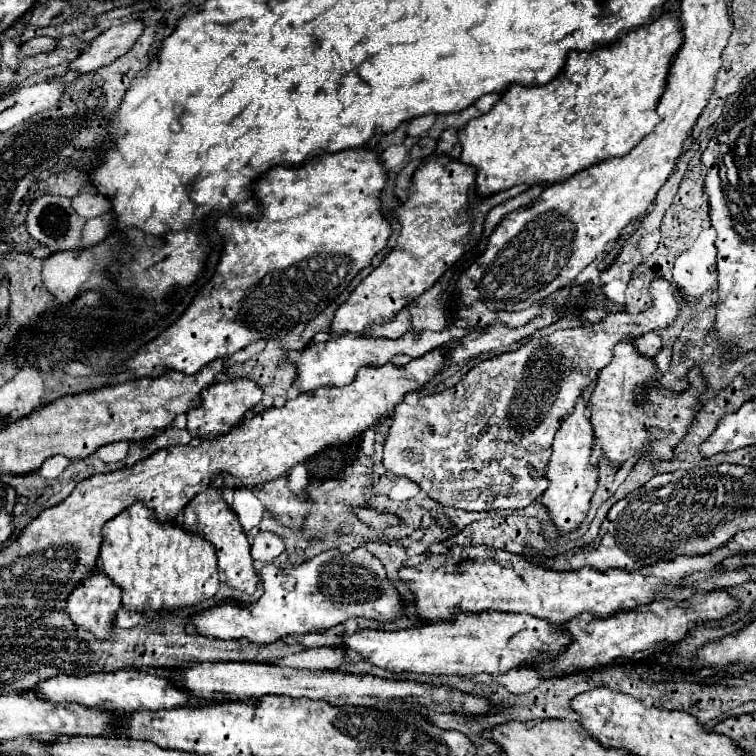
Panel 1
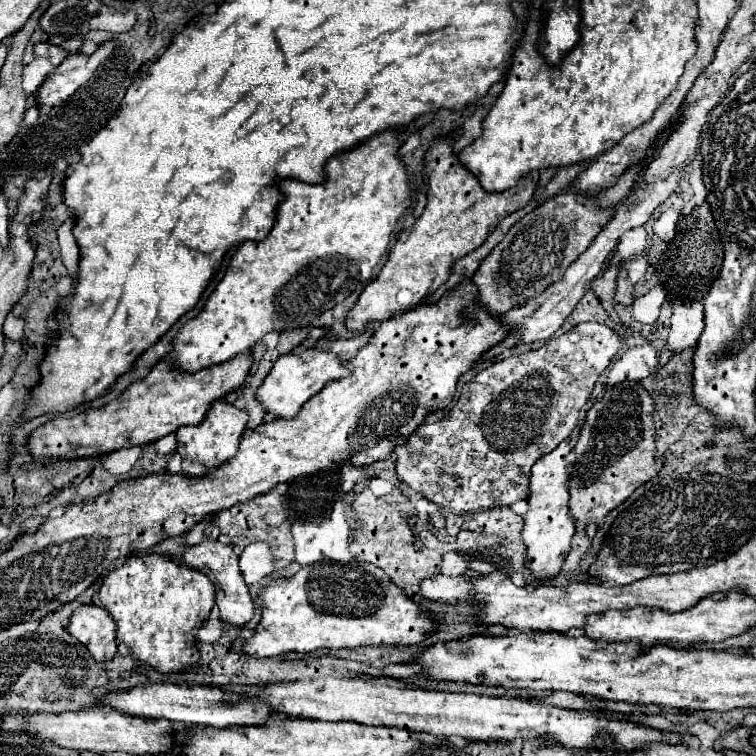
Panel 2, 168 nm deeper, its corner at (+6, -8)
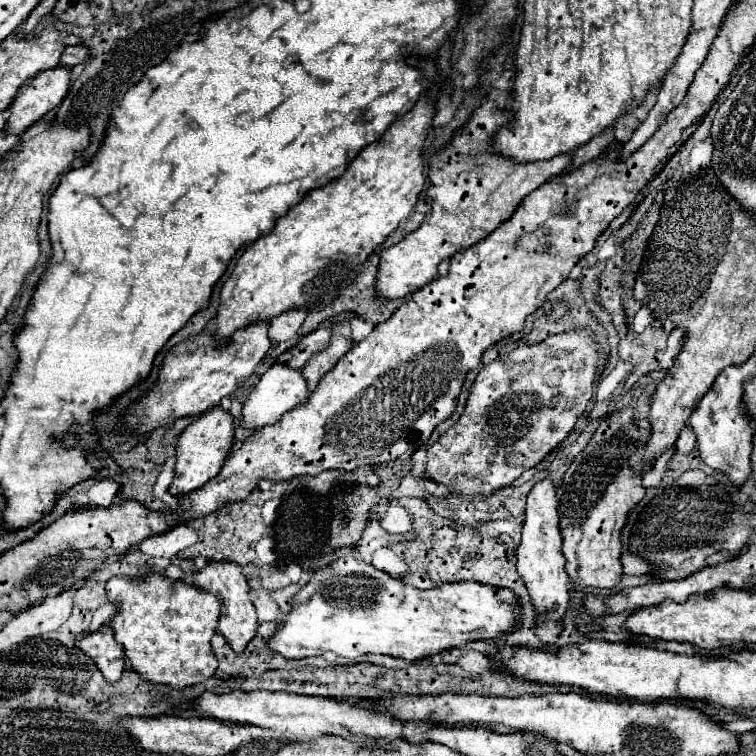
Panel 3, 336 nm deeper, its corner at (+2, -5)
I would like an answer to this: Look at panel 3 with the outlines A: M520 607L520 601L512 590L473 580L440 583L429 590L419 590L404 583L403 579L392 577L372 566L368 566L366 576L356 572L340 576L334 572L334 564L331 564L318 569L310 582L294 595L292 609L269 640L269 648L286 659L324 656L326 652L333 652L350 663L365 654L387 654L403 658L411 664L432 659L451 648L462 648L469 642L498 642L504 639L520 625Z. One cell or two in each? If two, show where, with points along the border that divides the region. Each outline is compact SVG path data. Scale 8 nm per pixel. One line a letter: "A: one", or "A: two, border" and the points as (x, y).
A: one

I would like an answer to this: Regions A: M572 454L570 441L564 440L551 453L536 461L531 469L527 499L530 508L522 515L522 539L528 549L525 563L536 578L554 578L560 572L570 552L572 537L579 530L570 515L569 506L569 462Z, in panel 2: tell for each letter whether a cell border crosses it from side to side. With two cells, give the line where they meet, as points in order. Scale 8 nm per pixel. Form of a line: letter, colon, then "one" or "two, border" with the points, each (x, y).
A: one

